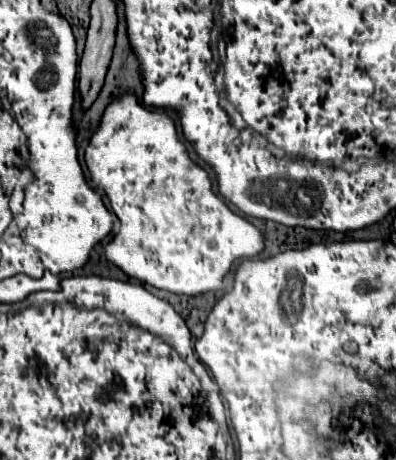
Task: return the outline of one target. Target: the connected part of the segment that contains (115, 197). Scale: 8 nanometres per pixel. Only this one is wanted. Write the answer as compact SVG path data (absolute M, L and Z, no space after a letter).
M133 95L113 101L101 119L85 151L91 179L107 193L115 215L121 221L119 231L105 245L105 257L135 277L157 289L171 293L199 295L225 287L225 277L237 259L249 259L263 251L263 235L247 219L233 213L221 197L211 191L205 169L195 165L177 137L175 123L161 111L147 111Z

